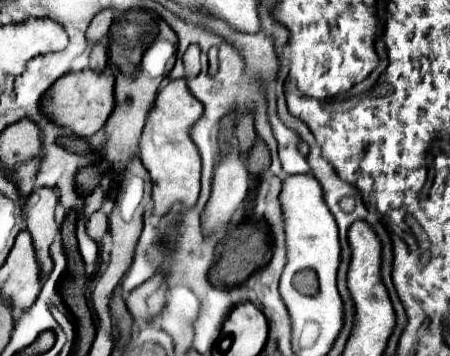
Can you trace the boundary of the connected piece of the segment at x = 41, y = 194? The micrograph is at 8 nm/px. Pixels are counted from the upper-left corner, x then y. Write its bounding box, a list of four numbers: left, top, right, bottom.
[26,186,58,276]

